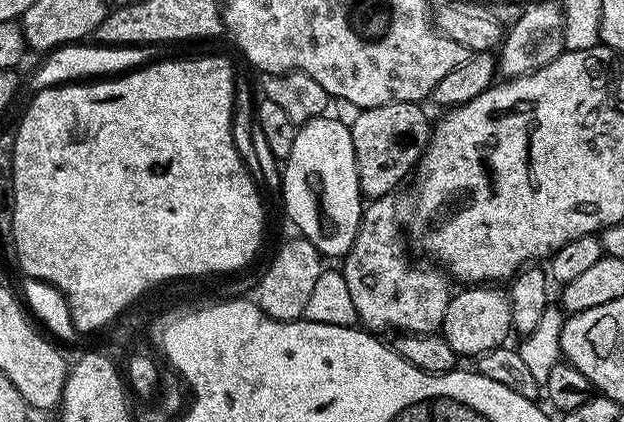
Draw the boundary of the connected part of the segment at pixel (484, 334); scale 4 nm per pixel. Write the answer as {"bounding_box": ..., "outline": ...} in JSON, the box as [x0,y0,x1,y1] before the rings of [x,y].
{"bounding_box":[440,284,512,358],"outline":[[[475,284],[460,290],[463,291],[456,291],[446,306],[440,330],[455,354],[461,358],[476,358],[504,345],[508,341],[507,336],[512,333],[510,295],[502,287],[493,284]]]}

